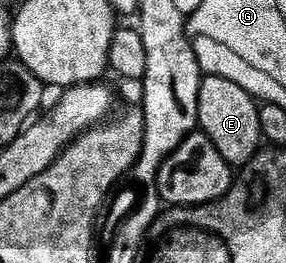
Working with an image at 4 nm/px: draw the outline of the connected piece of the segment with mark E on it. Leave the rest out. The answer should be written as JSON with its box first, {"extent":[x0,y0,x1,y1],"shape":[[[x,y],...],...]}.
{"extent":[198,75,260,167],"shape":[[[220,75],[203,76],[198,88],[198,129],[220,151],[220,155],[231,167],[241,167],[260,148],[258,132],[258,105],[244,87],[224,79]]]}

